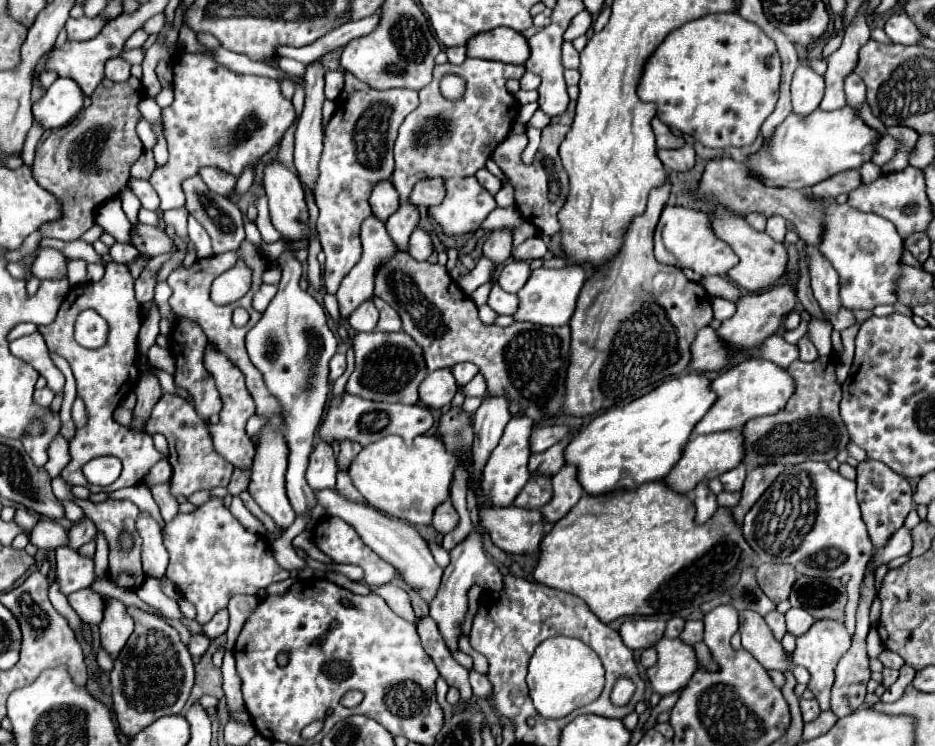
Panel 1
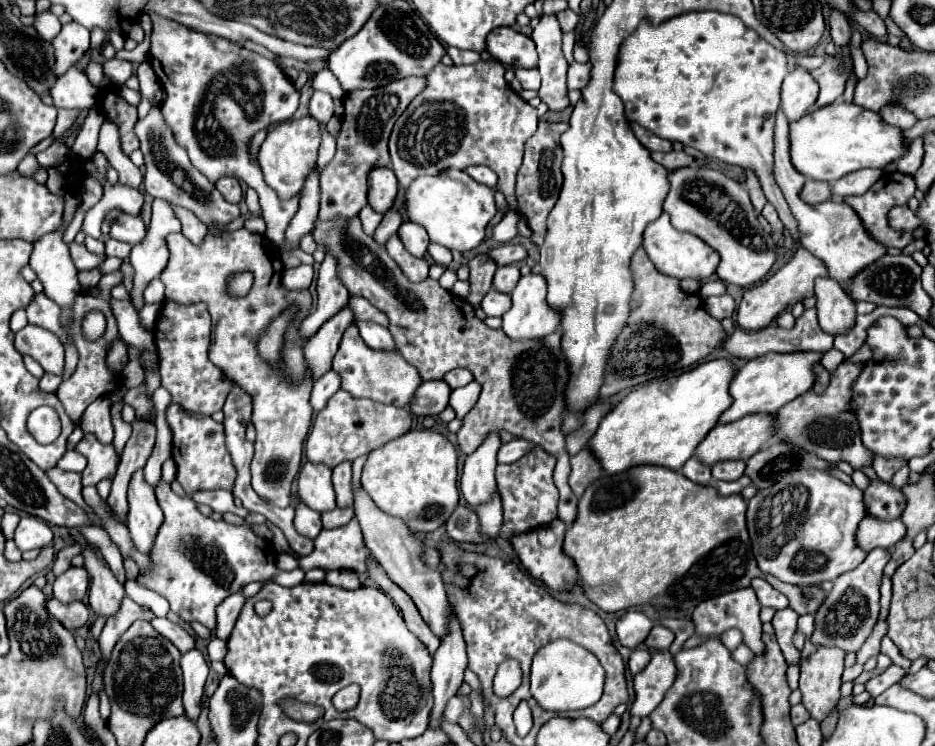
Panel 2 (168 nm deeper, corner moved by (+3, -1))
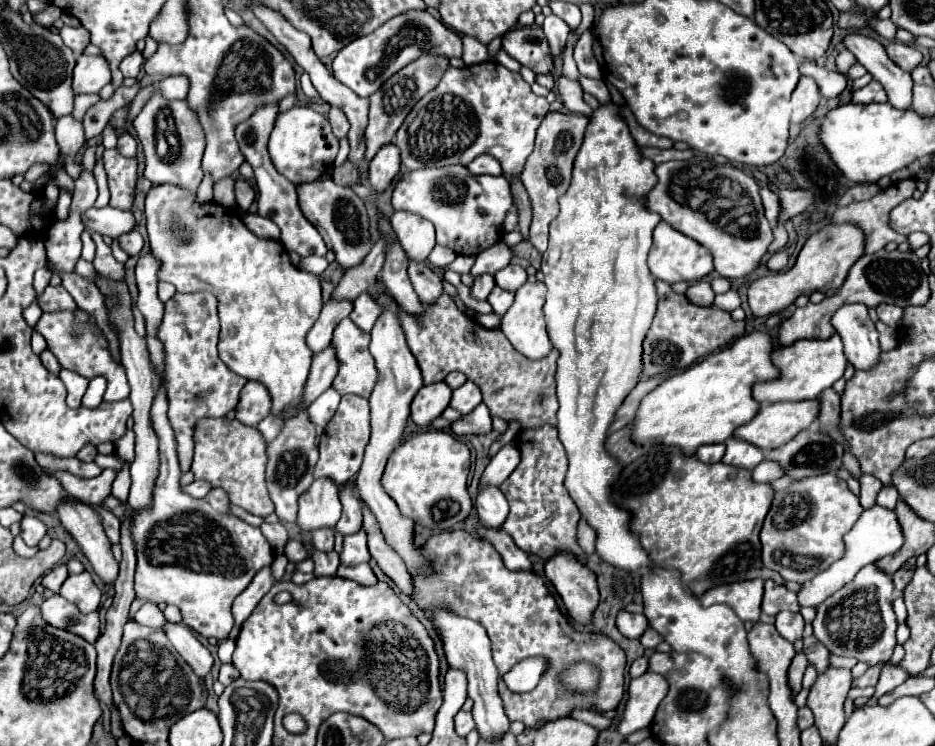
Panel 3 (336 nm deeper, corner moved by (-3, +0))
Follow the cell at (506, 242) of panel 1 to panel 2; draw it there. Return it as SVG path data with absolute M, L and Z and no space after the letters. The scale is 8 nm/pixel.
M488 253L476 255L470 261L470 295L466 300L474 305L475 309L478 308L482 297L490 291L492 277L494 277L496 269L498 269L498 265L494 263L494 259Z

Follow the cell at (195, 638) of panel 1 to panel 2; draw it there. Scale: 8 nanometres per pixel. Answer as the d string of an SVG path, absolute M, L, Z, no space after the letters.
M154 617L150 623L152 623L152 627L154 627L160 635L164 635L166 639L170 639L182 653L186 653L186 651L190 651L190 649L196 647L196 639L194 639L186 629L182 629L180 625L168 621L166 617L162 617L162 619Z

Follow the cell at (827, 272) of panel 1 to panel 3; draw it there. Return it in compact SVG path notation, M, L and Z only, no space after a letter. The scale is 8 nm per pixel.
M850 304L836 310L832 326L844 342L844 354L856 370L872 370L880 360L878 330L864 304Z

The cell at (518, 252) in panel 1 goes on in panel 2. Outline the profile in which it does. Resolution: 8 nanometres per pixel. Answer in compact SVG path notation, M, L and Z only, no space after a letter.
M506 243L506 245L494 247L494 249L490 251L490 257L492 257L498 265L510 265L510 263L524 261L524 259L528 257L528 251L526 251L522 245Z

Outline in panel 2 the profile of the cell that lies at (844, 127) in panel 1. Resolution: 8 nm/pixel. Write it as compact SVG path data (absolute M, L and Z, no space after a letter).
M832 103L790 123L790 159L798 173L834 183L846 173L872 167L882 169L904 155L902 131L880 121L880 115L854 103Z

